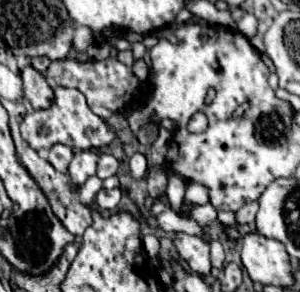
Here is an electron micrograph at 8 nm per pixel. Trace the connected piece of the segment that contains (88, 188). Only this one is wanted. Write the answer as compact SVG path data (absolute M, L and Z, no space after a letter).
M90 177L90 179L80 187L80 201L82 201L82 203L86 203L86 205L94 205L96 191L98 191L98 187L94 187L92 177Z

